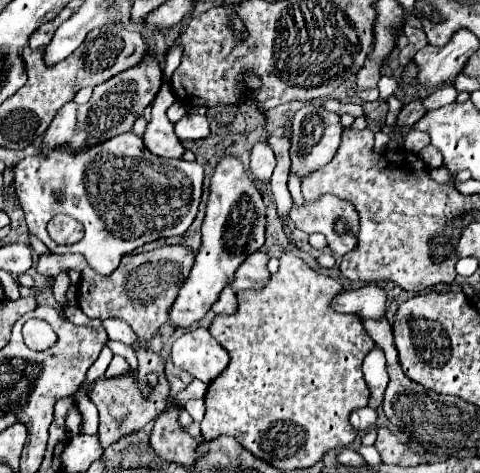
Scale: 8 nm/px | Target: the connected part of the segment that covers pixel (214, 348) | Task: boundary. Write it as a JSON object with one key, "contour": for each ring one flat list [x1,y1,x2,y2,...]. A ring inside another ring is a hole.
{"contour":[[196,328,192,332,196,332,196,336,190,338,186,332,174,342,172,362,174,366,194,374,194,378,200,378,202,382,212,382,226,368,226,362,230,358,206,328],[188,340,192,340,192,348,188,346]]}

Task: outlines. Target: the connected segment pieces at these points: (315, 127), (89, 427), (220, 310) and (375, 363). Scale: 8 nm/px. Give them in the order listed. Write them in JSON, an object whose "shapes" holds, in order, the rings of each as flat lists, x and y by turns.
{"shapes":[[[306,102,292,118,292,128,294,128,294,138,292,138,292,148,290,148,290,158,292,158,292,172,298,176,308,174,310,170,318,170,330,158,334,156,334,150,338,148,340,136,342,136,342,124,340,124,340,114,328,112,324,106,318,102]],[[82,386,74,392,74,398,76,398,80,414,82,414,82,430,80,432,84,432,84,434,98,434,98,410,92,404,92,400,88,398,88,394,84,392]],[[226,286,226,288,220,292,220,298,214,302,212,310,214,310,216,314,232,314,236,306,238,306,238,302,236,302,236,294]],[[374,348,366,354,364,358,364,378,366,378,366,384,370,388,370,400,368,400,368,406,370,408,378,408,382,404,382,398,384,398,384,390,388,386,388,374,386,374,386,360,384,360,384,354,382,354,382,348]]]}

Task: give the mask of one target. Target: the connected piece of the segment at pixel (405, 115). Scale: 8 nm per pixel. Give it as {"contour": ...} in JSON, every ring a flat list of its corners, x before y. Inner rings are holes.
{"contour":[[412,100,412,102,408,102,408,104,402,106,396,124,410,124,410,126,412,126,412,122,414,122,422,112,426,112,426,108,422,106,422,102,420,102,420,100]]}

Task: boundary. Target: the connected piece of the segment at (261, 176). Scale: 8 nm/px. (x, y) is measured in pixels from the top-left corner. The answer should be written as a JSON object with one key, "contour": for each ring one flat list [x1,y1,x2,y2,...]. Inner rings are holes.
{"contour":[[260,142,252,148,252,154,250,154,250,172,256,180,262,180,262,182,268,182,272,172,274,172,274,166,276,166,276,160,274,160,274,154,272,154,272,148,268,146,268,142]]}

